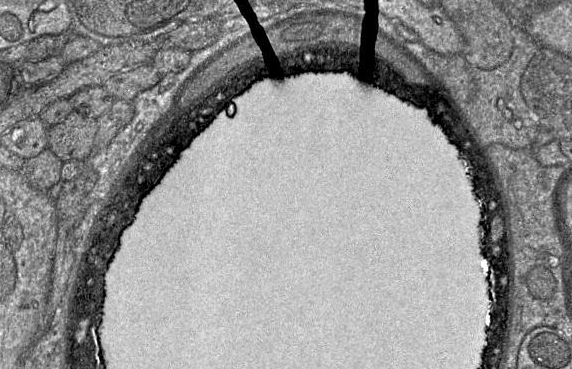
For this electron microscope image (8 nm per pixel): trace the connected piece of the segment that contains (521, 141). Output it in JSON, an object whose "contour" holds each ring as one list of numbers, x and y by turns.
{"contour":[[514,25,513,39,512,53,503,64,493,69,470,65,469,72,476,84,476,93,470,101,458,103,485,149,491,144,502,144,512,149,531,148,539,132,540,124,521,93,521,79,541,46,527,33,524,25]]}

